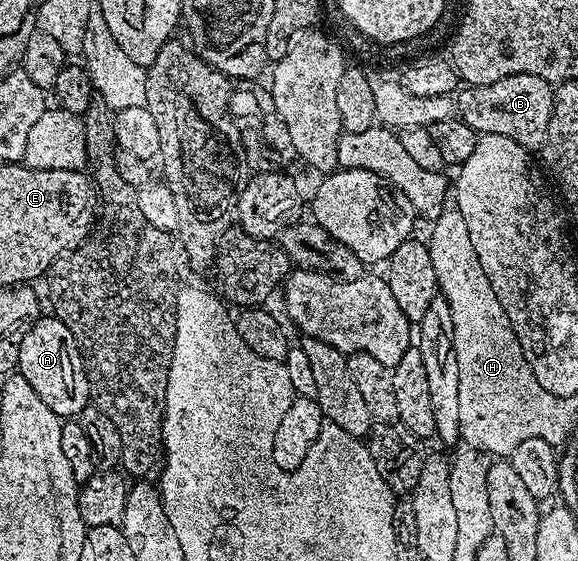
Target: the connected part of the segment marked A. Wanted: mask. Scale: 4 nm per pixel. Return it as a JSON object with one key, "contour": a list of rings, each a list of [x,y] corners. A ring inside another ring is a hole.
{"contour":[[[42,316],[25,333],[23,344],[19,344],[17,370],[27,380],[27,384],[31,384],[31,388],[35,390],[35,396],[62,420],[76,419],[81,411],[90,405],[89,381],[85,375],[85,365],[81,363],[81,351],[73,341],[67,324],[63,324],[58,318]]]}

